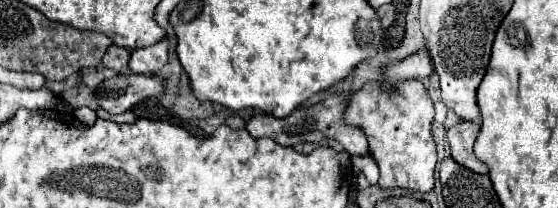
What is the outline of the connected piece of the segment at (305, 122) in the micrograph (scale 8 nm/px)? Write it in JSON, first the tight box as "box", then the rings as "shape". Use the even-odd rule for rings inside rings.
{"box":[246,96,368,156],"shape":[[[330,96],[328,100],[324,100],[316,106],[296,108],[288,118],[282,118],[282,120],[270,116],[270,114],[256,114],[246,124],[246,130],[254,138],[272,138],[280,146],[294,146],[294,144],[304,144],[304,142],[318,142],[322,138],[336,138],[338,142],[342,142],[342,146],[346,148],[346,152],[350,156],[366,156],[368,146],[366,146],[364,132],[360,128],[344,124],[344,118],[342,118],[344,110],[346,110],[346,100],[342,100],[340,96]]]}

